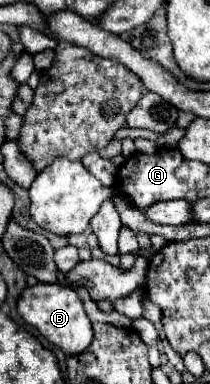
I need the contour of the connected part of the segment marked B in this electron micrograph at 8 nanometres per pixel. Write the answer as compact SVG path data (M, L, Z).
M37 283L33 287L27 289L29 293L21 293L21 297L17 299L17 313L21 315L21 319L39 329L39 333L53 345L57 345L63 353L67 355L77 355L81 351L85 351L93 339L93 329L91 329L91 321L85 315L83 303L77 297L77 293L71 287L53 283Z

